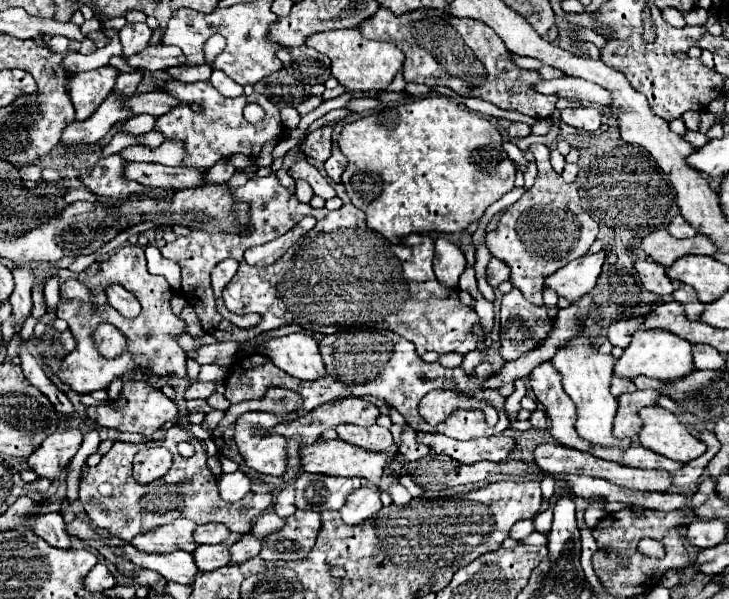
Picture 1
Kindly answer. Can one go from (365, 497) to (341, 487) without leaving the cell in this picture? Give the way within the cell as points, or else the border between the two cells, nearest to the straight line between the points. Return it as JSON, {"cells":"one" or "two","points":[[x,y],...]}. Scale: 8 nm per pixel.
{"cells":"two","points":[[340,511],[340,508],[347,502],[347,497],[354,490],[359,489],[363,483]]}

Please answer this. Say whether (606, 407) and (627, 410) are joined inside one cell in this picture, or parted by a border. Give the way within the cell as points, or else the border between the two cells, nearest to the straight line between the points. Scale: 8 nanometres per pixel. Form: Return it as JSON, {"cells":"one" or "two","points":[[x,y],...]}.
{"cells":"two","points":[[618,399],[618,413],[615,417],[613,431],[615,431],[615,435],[617,437],[623,439],[631,437]]}

